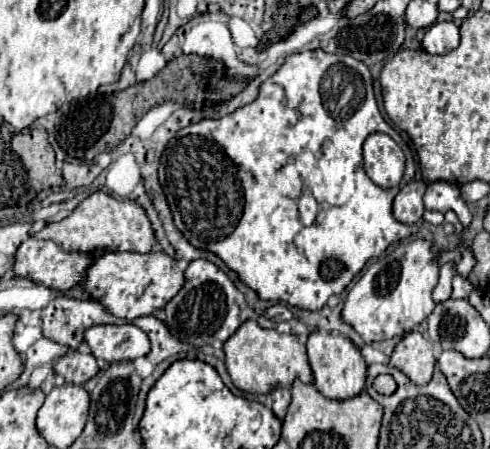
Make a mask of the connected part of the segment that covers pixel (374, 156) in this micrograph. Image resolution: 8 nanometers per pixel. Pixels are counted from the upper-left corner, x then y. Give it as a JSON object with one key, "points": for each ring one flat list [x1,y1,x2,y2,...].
{"points":[[374,133,364,141,364,169,376,185,396,187,404,175,404,153,386,133]]}

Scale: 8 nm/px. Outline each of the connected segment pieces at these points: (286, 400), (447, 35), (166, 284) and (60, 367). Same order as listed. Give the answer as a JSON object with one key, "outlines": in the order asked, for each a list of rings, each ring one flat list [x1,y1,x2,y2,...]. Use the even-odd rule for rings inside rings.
{"outlines":[[[276,387,276,389,270,393,270,397,272,397,272,401,274,401,274,407,272,407,274,415,276,415,278,419,284,419,288,405,290,405,290,387]],[[442,21,442,23,434,23,426,29,424,39,422,39,422,49,428,53,450,53,458,47,460,41,460,33,454,21]],[[164,251,150,253,104,253,86,271,84,287,100,301,112,315,122,319,136,319,142,315,154,315,166,307,166,303,184,285,184,271,178,267,176,259]],[[70,349,66,355,56,359,52,363,52,369,56,375,62,375,66,383,76,383,76,385,82,385,84,381,88,381,98,373,96,359,92,355,82,355,76,349]]]}

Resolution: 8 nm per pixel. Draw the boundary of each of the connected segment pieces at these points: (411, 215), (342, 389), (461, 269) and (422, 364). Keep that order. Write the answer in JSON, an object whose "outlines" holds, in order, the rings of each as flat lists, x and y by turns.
{"outlines":[[[410,181,394,199,394,217,400,223,418,223,424,213,424,197,426,183,424,181]],[[314,331,306,341,308,361,314,373,316,389,328,399,348,399,358,395,366,383,366,361,348,337]],[[466,245,460,247,460,255,462,255,462,257,460,257,460,263,456,265,456,271,458,271,458,275,468,277,468,273,470,273,472,267,474,267,474,257,472,257,472,253]],[[410,331,400,339,390,357,390,365,400,369,412,383,428,385,436,365,432,343,418,331]]]}

